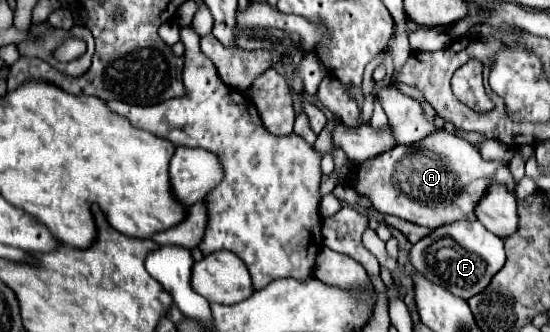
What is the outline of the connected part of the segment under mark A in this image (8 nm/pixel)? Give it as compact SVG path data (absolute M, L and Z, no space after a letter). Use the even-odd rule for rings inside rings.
M437 129L437 133L425 137L425 141L417 145L395 145L375 157L369 171L365 165L357 165L355 189L359 195L371 197L375 211L383 215L395 215L415 225L437 229L439 225L449 225L453 221L475 221L477 201L493 183L501 183L513 193L515 179L507 163L485 161L473 143L459 139L447 129ZM405 155L407 165L399 169Z

